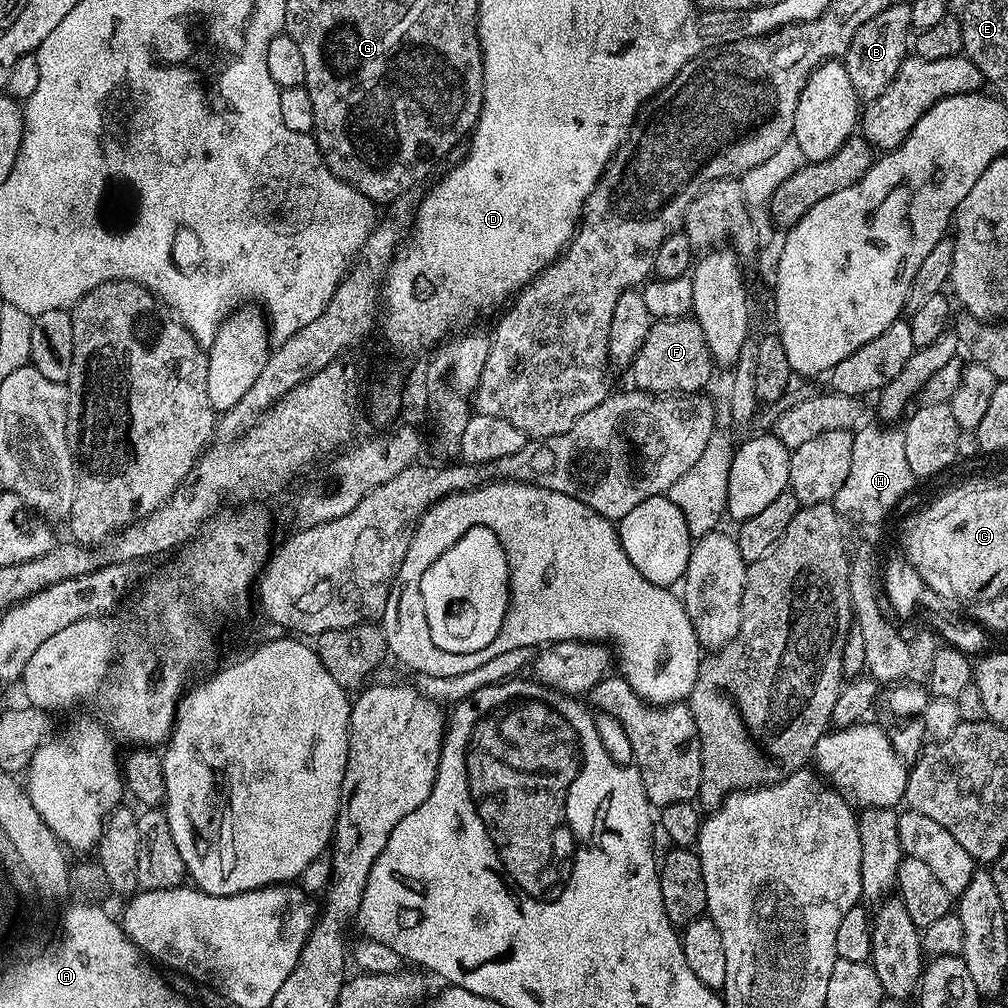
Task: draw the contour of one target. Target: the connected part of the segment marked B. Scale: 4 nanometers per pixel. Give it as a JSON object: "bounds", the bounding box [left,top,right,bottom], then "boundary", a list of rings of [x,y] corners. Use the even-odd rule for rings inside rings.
{"bounds":[842,2,913,101],"boundary":[[[901,2],[898,6],[890,6],[890,10],[882,10],[882,14],[874,14],[866,26],[854,34],[842,63],[846,74],[850,74],[850,86],[854,86],[857,97],[861,101],[876,100],[891,84],[891,80],[898,74],[899,67],[910,52],[910,36],[913,31],[910,22],[910,3]]]}

